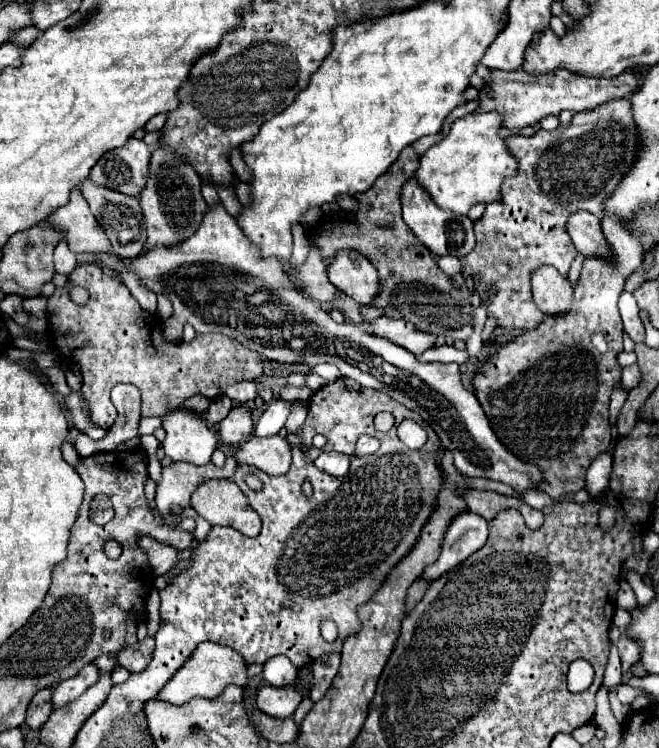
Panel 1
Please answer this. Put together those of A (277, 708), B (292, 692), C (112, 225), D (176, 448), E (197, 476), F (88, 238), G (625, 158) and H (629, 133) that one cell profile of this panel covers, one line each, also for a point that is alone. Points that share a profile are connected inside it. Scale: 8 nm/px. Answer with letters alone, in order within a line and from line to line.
A B
C
D
E
F
G H

